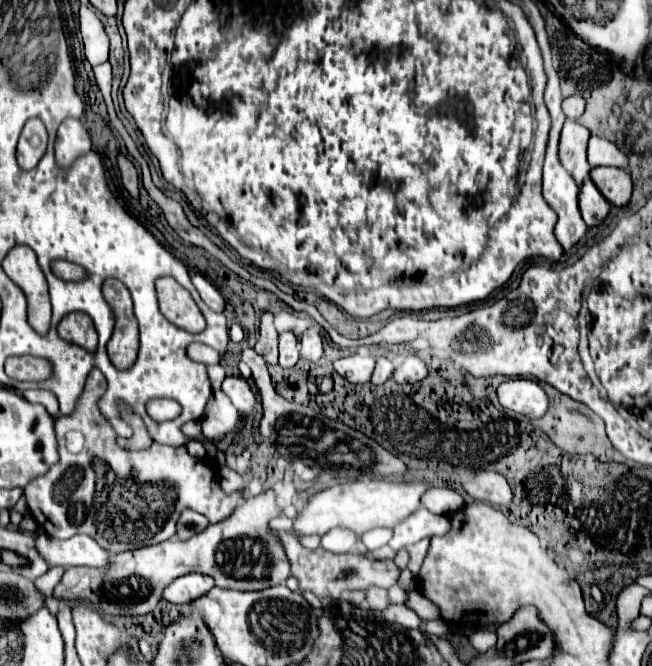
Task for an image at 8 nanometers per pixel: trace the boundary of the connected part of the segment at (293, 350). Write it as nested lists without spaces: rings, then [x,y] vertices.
[[[293,333],[279,335],[279,365],[293,367],[299,359],[299,343]]]

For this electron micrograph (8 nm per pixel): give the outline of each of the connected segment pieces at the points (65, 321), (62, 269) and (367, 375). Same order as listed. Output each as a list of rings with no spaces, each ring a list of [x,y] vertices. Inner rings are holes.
[[[82,312],[65,316],[58,325],[60,337],[78,344],[89,352],[94,352],[98,344],[98,334],[90,317]]]
[[[53,261],[51,264],[52,272],[59,278],[66,281],[74,281],[74,279],[83,279],[87,277],[85,269],[67,261]]]
[[[355,353],[355,355],[349,355],[349,357],[337,359],[333,363],[333,367],[349,383],[367,383],[371,379],[371,373],[373,373],[373,367],[375,367],[375,357]]]

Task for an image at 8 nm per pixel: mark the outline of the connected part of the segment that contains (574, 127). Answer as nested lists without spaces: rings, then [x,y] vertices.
[[[565,121],[559,141],[559,161],[571,173],[577,185],[583,185],[591,169],[587,163],[587,141],[589,131],[583,125],[575,121]]]

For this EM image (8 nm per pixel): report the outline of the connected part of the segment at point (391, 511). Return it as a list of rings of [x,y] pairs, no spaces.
[[[357,479],[341,485],[333,485],[325,491],[319,491],[309,497],[307,505],[293,519],[293,533],[297,537],[319,535],[323,537],[327,531],[335,527],[351,529],[355,535],[363,535],[373,527],[395,527],[403,519],[407,519],[413,511],[421,507],[421,495],[429,489],[425,481],[409,481],[409,483],[393,483],[393,481],[377,481],[377,479]]]

